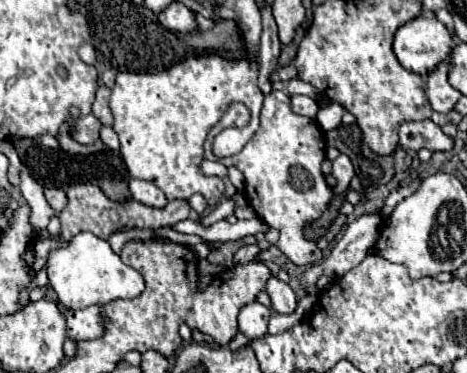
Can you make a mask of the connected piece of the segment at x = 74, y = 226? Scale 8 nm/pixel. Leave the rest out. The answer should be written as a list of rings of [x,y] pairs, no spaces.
[[[80,183],[80,185],[74,185],[66,191],[68,195],[68,205],[66,209],[58,215],[60,217],[60,223],[62,223],[62,229],[60,229],[60,235],[50,235],[46,229],[40,231],[40,237],[42,239],[50,239],[50,241],[68,241],[70,237],[74,237],[76,233],[82,233],[82,231],[90,231],[94,233],[96,237],[100,239],[108,239],[118,227],[124,227],[124,225],[130,225],[130,227],[140,227],[140,229],[158,229],[158,227],[170,227],[178,221],[184,221],[188,219],[190,215],[190,205],[182,199],[174,199],[174,201],[168,201],[168,205],[164,209],[152,209],[148,205],[140,205],[136,199],[126,199],[124,203],[120,201],[112,201],[108,199],[100,187],[92,185],[92,183]]]

